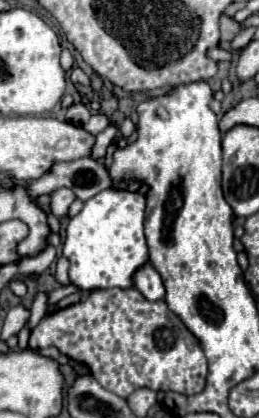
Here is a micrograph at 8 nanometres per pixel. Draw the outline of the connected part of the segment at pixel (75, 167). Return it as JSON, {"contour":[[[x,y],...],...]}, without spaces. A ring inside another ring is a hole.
{"contour":[[[78,158],[74,162],[54,164],[50,174],[44,174],[42,178],[28,184],[26,188],[28,194],[36,198],[42,194],[52,194],[62,186],[70,188],[78,200],[86,202],[98,192],[110,190],[114,186],[114,180],[102,162],[92,158]]]}

